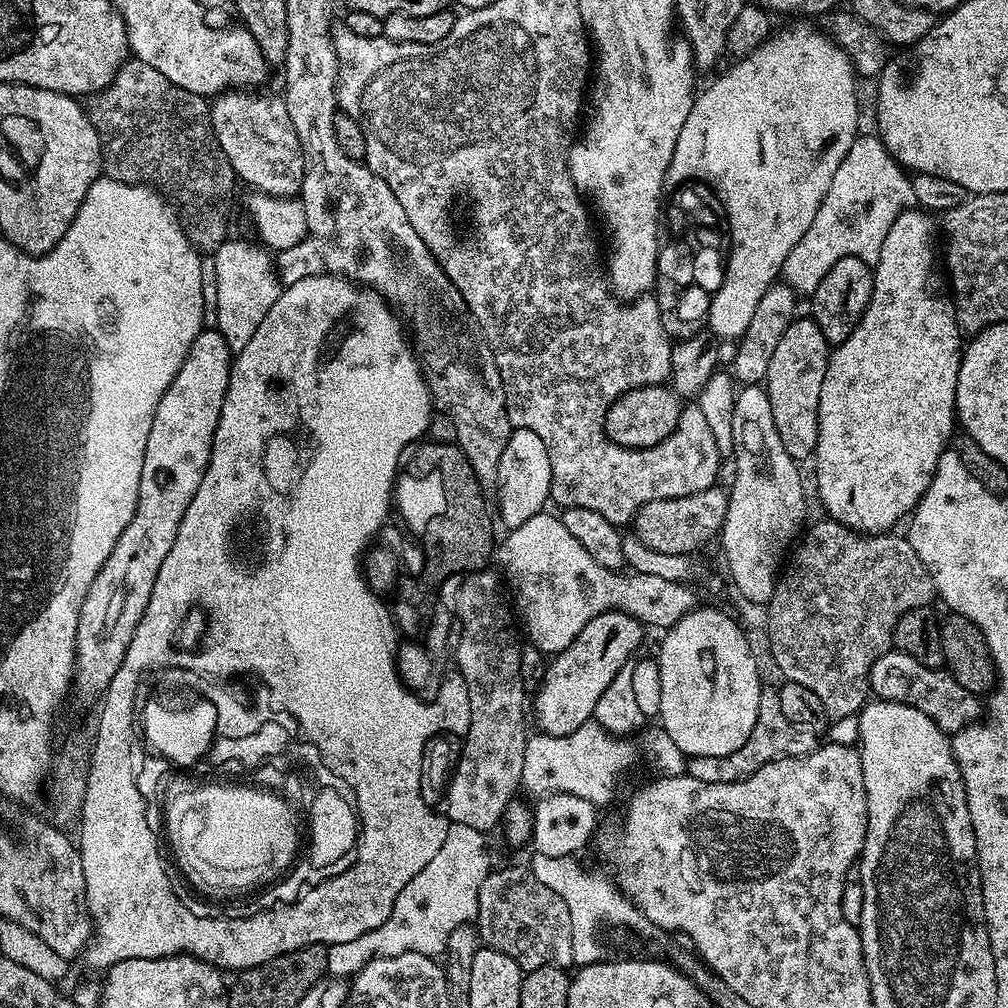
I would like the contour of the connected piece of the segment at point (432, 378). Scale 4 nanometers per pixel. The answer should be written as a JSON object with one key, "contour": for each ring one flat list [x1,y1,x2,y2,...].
{"contour":[[294,22,288,33,286,58,282,65,282,99,286,114,290,114,290,122,294,122,294,130,304,147,304,182,298,199,306,210,308,236,316,240,318,246,322,246,324,266,329,273,343,276,357,285,381,293,406,321,433,405,454,422,456,444,464,451,464,457,470,462,480,487,485,490,495,489,498,482,498,462,502,462,502,450,506,450,506,442,513,429,506,414,504,383,496,365,496,355,492,353,479,324,469,312,462,294,452,285,452,280,444,273,426,242,422,242,414,226,410,226,406,210,402,210,398,198,394,198,394,190,390,190,390,186,386,186,386,182,382,182,378,174,371,172,367,164,346,158,346,154,342,152,342,146,338,144,334,132,334,118,338,115,336,82,340,79,340,63,334,42,326,40,324,46,302,44,300,28]]}

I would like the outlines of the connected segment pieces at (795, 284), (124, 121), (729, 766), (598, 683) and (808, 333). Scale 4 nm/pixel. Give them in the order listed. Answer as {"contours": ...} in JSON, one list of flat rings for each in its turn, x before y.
{"contours":[[[857,135,850,150,846,150,846,158,838,165,834,182,830,182,830,190,826,190,826,198,822,198,814,222,810,222,810,230,786,258,782,280,797,294,811,294,818,282,826,278,826,270,847,256,874,266,886,233,894,226,894,218,916,204,909,175,885,150,879,135,864,135]],[[129,58,110,86,87,101,86,111,100,139,102,172,107,179,123,184,147,184,159,189,178,209,184,233,201,253,213,254,229,239,228,215,232,212,232,191,238,187,238,181,236,171,216,141,210,104,205,97,190,94,190,90,182,90,182,86,174,86,174,82,158,74,154,66]],[[761,687,760,705,758,706,758,722,754,722,754,730,746,742,734,754,725,756,690,756,687,757,687,775,698,778,698,782,738,782,750,774,754,774,771,760,779,760,781,756,805,756,813,752,818,746,818,736,815,732,801,728,799,724,790,722,786,714,782,714,782,702,779,691,775,687]],[[603,612,598,618,590,618,574,642,551,657,544,680,534,694,537,729,546,736,569,736,589,723,596,715,598,698,633,659,632,651,639,646,644,632,645,625,625,612]],[[793,319,770,358,766,391,774,413,774,426,778,426,778,438,782,438,786,454,794,461,804,462,815,453,818,442,818,402,822,398,822,378,826,378,830,345,813,320,800,319]]]}

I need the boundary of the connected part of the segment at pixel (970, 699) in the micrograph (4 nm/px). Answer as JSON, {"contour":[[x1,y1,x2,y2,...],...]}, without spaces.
{"contour":[[890,650,870,666,868,687,871,695,878,700,889,700,899,704,914,706,922,710,942,731,955,734,970,724,975,724,982,716,982,700,979,695,967,692,946,670,922,666,914,662,910,654]]}

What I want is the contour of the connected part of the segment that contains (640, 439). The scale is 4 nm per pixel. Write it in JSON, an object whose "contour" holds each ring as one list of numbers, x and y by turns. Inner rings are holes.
{"contour":[[699,334,684,339,677,339,672,345,672,374,670,384,676,387,676,392,671,392,664,384,651,384,630,390,622,394,610,406,604,423,604,433,615,444,623,448,649,448,658,446,666,438,674,434,680,421,682,399,699,397,702,386,711,378,717,367,716,359,720,352,716,349,717,341,711,335],[716,364,716,365,715,365],[680,395,680,396,679,396]]}

